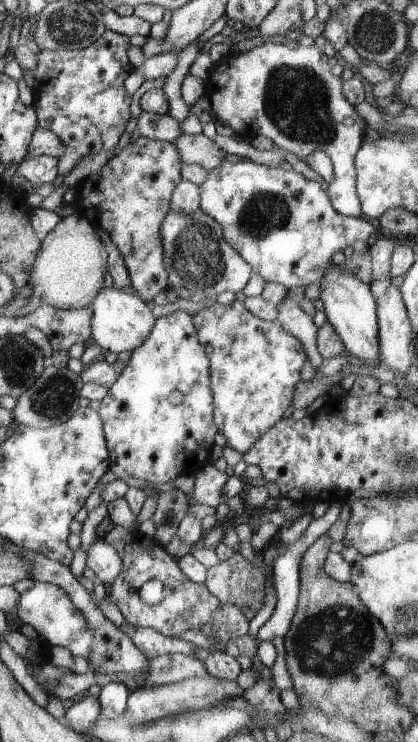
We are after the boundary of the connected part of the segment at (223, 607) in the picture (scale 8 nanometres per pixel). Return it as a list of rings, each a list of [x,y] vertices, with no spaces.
[[[220,603],[220,608],[212,614],[212,634],[223,643],[248,634],[249,622],[242,610],[232,604]]]

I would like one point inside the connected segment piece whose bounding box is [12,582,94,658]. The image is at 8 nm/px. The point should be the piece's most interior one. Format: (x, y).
(45, 607)

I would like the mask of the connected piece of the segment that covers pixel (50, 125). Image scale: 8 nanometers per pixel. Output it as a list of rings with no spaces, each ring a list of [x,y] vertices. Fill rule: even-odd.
[[[105,30],[98,40],[94,40],[84,50],[65,48],[53,51],[39,50],[38,64],[33,71],[36,80],[36,88],[33,89],[34,107],[39,128],[54,132],[62,141],[63,146],[66,146],[62,158],[58,159],[57,169],[60,176],[64,177],[68,172],[72,172],[72,168],[75,168],[82,158],[112,150],[125,131],[130,117],[130,95],[124,88],[124,80],[130,76],[131,72],[135,72],[135,66],[130,62],[126,53],[131,46],[129,40],[128,36]]]

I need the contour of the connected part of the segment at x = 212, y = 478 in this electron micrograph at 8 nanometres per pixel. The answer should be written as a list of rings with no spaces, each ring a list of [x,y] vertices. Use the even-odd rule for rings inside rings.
[[[210,464],[201,468],[195,476],[193,492],[187,495],[188,506],[207,505],[216,508],[220,503],[221,489],[229,476]]]

